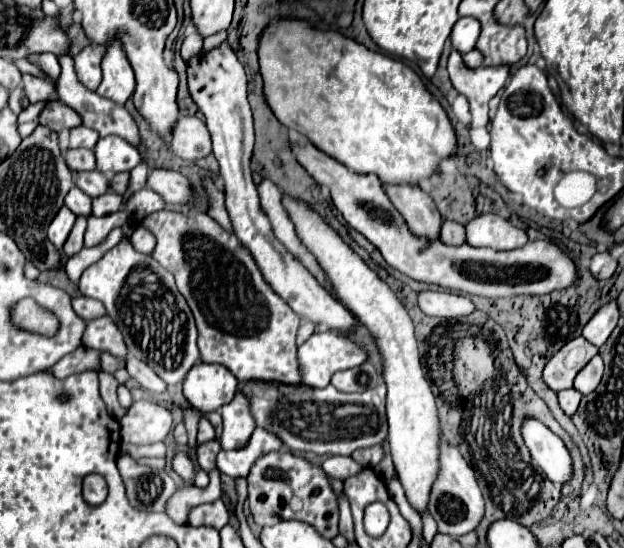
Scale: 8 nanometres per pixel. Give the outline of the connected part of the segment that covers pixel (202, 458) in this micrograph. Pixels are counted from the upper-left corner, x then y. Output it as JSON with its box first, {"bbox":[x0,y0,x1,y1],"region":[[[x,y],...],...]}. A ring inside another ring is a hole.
{"bbox":[197,440,221,472],"region":[[[211,440],[211,442],[199,444],[199,448],[197,448],[197,462],[199,462],[199,466],[205,472],[209,472],[209,470],[215,468],[215,456],[217,456],[219,450],[221,450],[219,440]]]}

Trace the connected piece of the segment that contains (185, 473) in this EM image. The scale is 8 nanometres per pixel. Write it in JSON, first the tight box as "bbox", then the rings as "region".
{"bbox":[173,452,195,484],"region":[[[177,452],[177,454],[173,456],[173,470],[175,470],[185,482],[191,484],[193,476],[195,476],[195,470],[193,470],[193,462],[191,462],[191,458],[189,458],[187,452]]]}

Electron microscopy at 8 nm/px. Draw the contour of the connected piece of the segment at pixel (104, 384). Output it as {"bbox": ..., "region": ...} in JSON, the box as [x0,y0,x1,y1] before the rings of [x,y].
{"bbox":[99,372,125,418],"region":[[[101,372],[101,374],[99,374],[99,382],[101,382],[101,396],[103,396],[109,412],[111,412],[115,418],[121,418],[125,410],[123,410],[123,408],[119,406],[119,402],[117,402],[117,386],[119,386],[117,378],[115,378],[113,374]]]}

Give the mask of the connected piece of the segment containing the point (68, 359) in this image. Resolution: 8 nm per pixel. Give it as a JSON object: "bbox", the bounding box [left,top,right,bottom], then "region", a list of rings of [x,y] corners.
{"bbox":[49,348,101,378],"region":[[[77,348],[75,352],[63,356],[49,372],[53,372],[57,378],[67,378],[71,374],[79,374],[83,370],[95,370],[95,372],[101,372],[101,350],[91,350],[91,348]]]}

